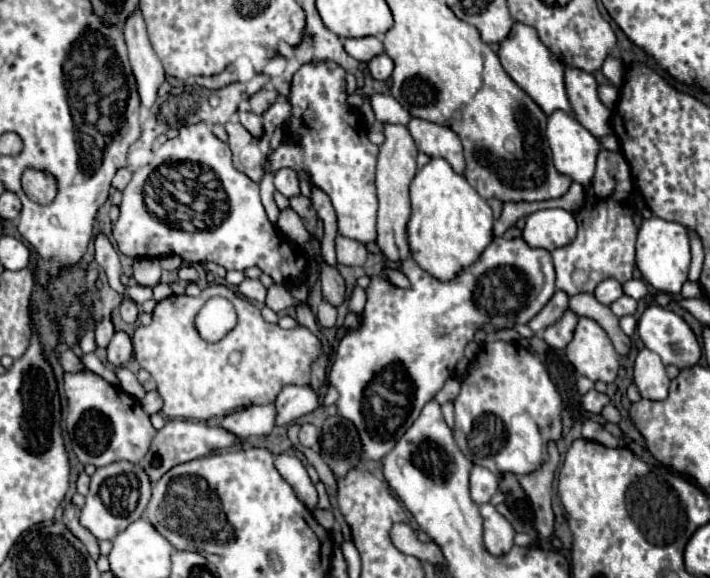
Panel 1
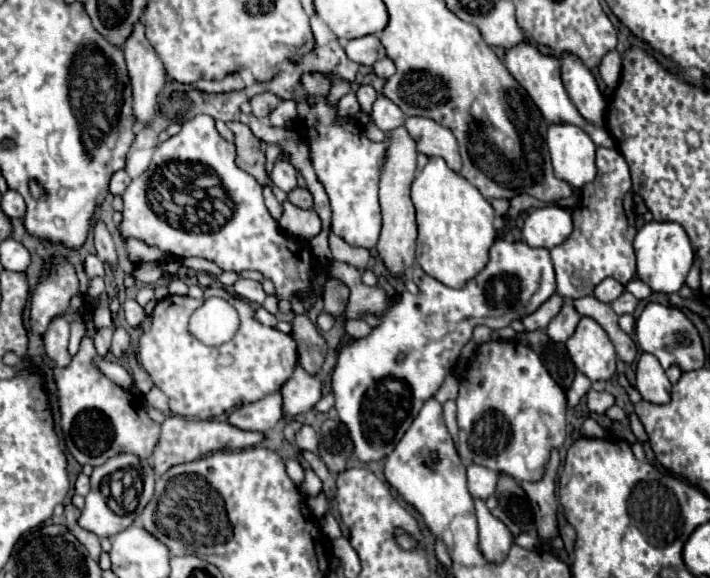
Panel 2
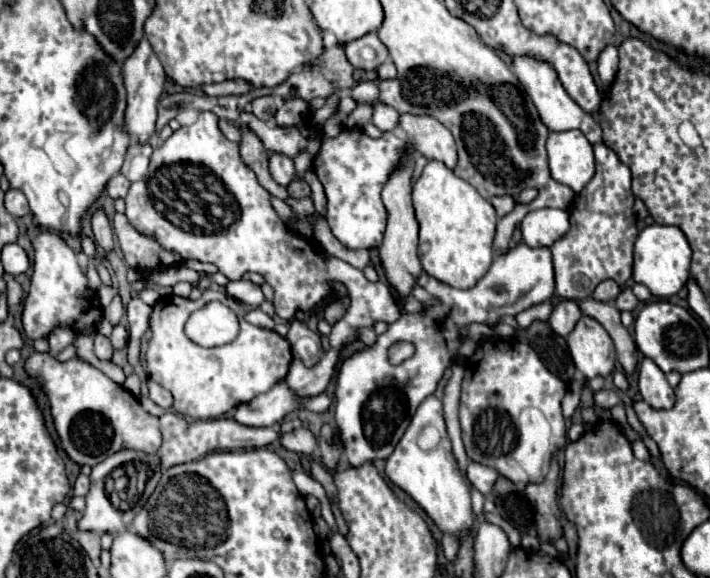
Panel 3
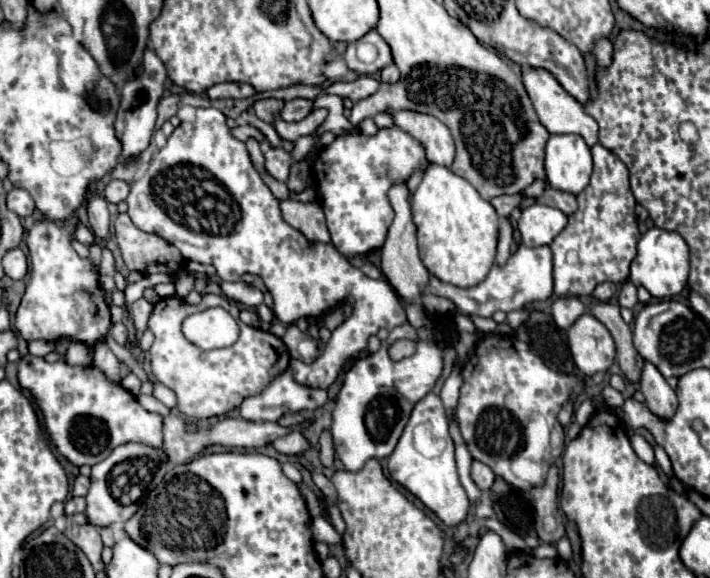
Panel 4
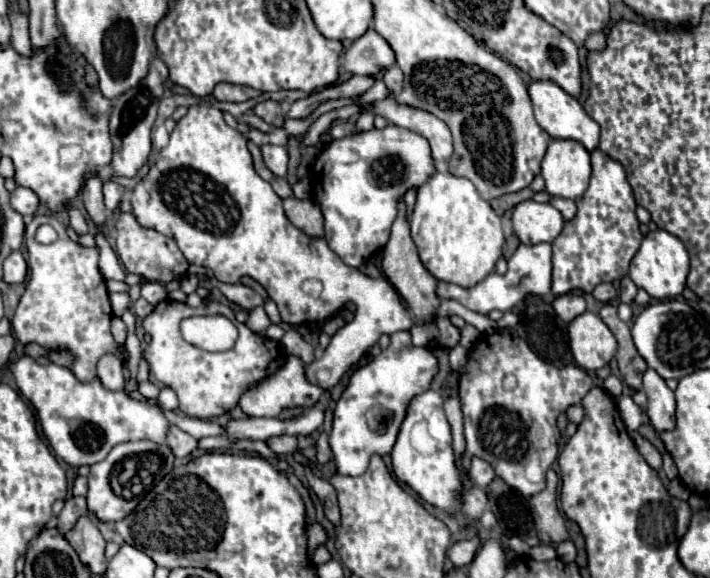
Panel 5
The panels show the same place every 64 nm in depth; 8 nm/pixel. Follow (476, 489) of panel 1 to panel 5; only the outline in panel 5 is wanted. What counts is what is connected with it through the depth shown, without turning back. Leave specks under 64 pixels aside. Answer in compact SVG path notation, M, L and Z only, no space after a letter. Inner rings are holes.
M472 458L472 466L470 466L470 478L474 480L474 484L478 488L486 488L492 480L494 480L494 470L488 462L480 460L480 458Z

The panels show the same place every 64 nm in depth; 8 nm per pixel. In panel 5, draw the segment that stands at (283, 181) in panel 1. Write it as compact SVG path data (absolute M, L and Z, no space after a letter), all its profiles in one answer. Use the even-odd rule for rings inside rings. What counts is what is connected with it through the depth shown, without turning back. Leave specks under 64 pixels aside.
M266 144L266 146L262 146L262 154L264 154L264 164L268 166L268 170L274 176L284 178L286 168L288 168L288 150L284 146Z

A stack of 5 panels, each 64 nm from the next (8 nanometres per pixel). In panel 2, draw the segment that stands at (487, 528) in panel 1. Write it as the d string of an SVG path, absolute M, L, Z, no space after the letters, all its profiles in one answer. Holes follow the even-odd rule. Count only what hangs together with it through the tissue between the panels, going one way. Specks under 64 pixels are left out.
M474 500L476 518L480 528L480 550L490 562L502 562L514 542L508 526L498 520L482 500Z

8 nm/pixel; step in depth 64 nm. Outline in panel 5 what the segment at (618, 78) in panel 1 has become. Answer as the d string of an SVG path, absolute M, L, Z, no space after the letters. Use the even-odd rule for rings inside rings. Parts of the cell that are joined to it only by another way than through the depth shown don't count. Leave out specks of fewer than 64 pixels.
M592 34L592 38L588 38L588 42L586 42L586 48L590 50L590 52L600 52L600 50L604 50L606 48L606 34Z

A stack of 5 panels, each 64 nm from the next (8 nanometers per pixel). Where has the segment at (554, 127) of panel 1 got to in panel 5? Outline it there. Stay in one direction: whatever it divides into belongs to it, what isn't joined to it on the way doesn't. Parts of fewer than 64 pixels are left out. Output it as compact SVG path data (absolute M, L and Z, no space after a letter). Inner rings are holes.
M550 140L542 160L542 178L550 196L580 200L588 188L590 152L576 140Z

